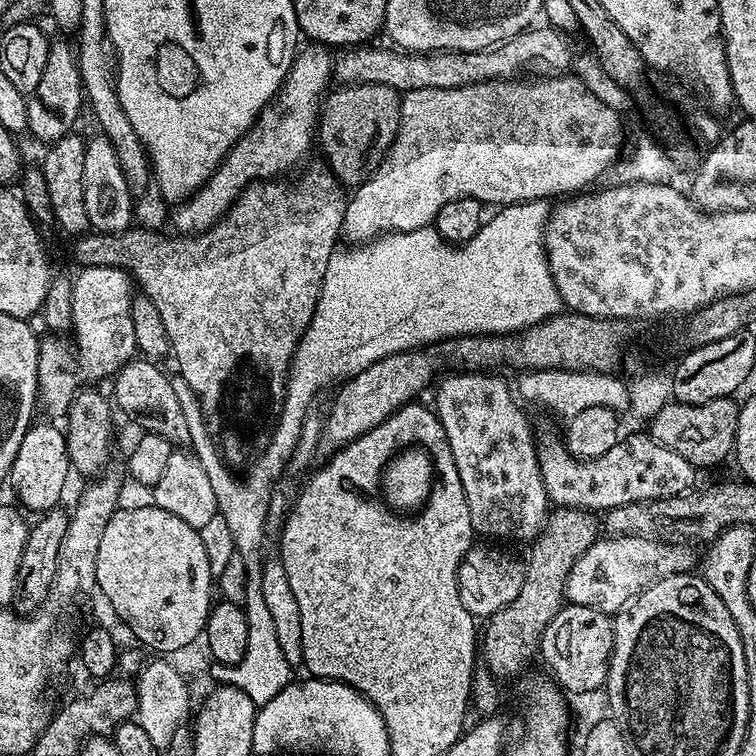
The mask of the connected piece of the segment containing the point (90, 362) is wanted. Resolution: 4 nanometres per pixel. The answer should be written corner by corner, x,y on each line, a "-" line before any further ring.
94,266
93,268
81,267
80,273
75,273
72,289
72,327
70,336
76,339
76,348
71,348
64,338
57,338
48,334
40,340
40,357
38,358
38,400
41,405
48,407
52,416
63,417
77,391
85,386
95,385
95,380
103,376
115,377
122,365
128,363
137,355
136,339
134,338
134,318
130,318
132,298
134,295
134,281
123,268
107,268
106,266

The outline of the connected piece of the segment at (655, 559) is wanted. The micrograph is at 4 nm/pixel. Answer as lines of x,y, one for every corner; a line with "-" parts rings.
651,536
598,538
588,547
586,554
574,562
566,578
564,599
569,604
615,614
660,577
688,572
692,564
692,552
688,548
691,547
684,542
661,542

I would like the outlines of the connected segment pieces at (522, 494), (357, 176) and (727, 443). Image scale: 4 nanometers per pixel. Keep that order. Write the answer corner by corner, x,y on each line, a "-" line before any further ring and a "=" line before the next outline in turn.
463,370
441,375
435,385
437,388
434,411
442,430
446,430
446,438
454,454
454,466
458,466
458,478
462,478
462,490
466,494
466,506
470,506
473,533
477,537
489,536
487,539
492,542
531,542
544,529
544,521
550,515
550,501
536,457
537,439
534,436
532,438
532,428
528,425
523,410
519,408
521,405
513,389
511,392
507,382
500,376
503,375
=
354,84
337,89
323,97
318,113
318,144
320,140
323,159
340,183
359,186
384,161
384,153
398,134
402,96
381,84
=
723,396
701,404
668,403
651,418
646,428
647,435
653,436
662,446
682,454
693,468
712,468
727,456
729,459
736,446
740,404
734,401
732,396

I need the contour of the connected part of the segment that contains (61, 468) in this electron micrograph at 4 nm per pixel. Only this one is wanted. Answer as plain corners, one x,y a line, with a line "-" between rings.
33,423
22,438
22,446
18,446
18,454
12,463
10,485
16,491
15,499
29,513
43,514
49,508
57,507
61,503
60,495
68,484
68,472
70,473
70,465
65,433
61,429
59,432
52,424

